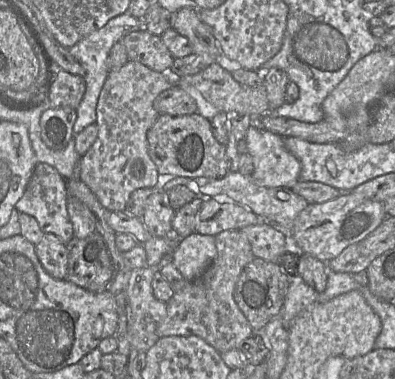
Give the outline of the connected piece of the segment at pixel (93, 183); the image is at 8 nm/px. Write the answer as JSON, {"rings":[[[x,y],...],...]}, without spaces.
{"rings":[[[129,60],[120,69],[109,71],[96,108],[98,135],[90,149],[81,157],[75,177],[86,184],[108,211],[124,211],[133,191],[156,187],[159,172],[148,153],[147,132],[160,115],[154,108],[155,99],[175,81],[169,74],[154,71],[137,61]]]}

